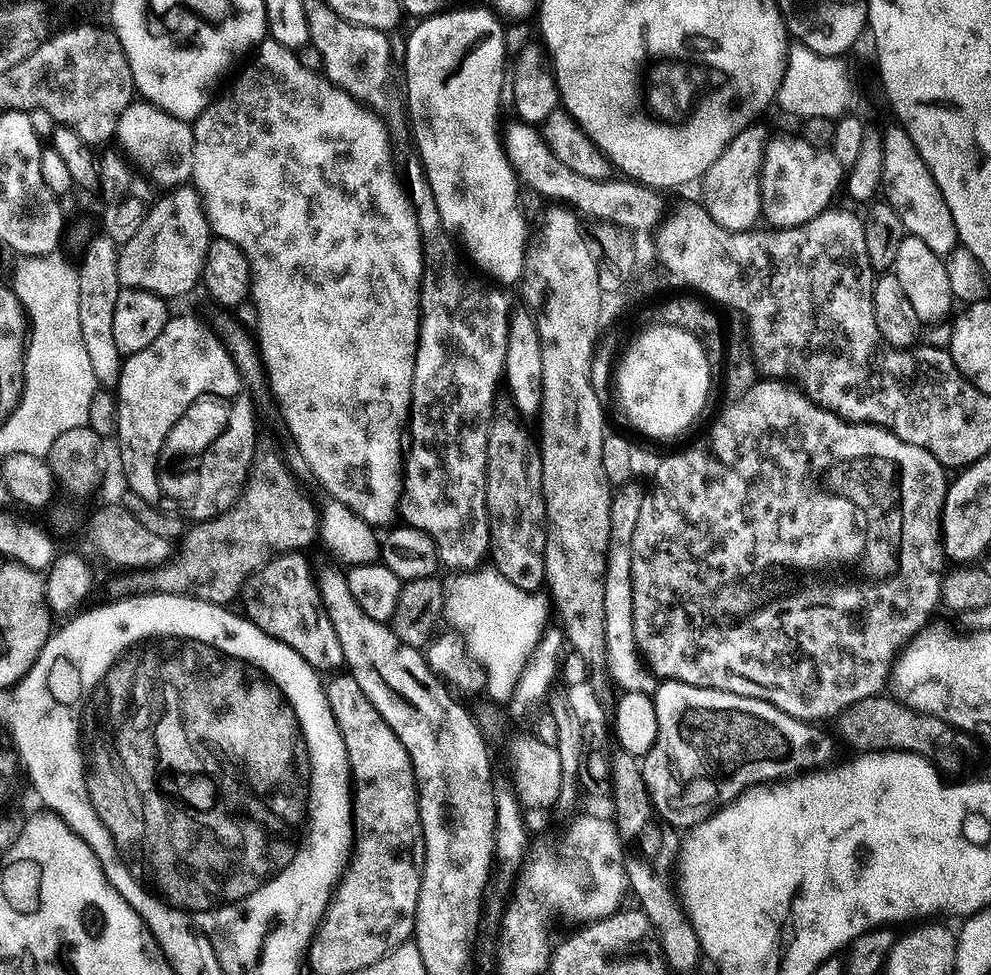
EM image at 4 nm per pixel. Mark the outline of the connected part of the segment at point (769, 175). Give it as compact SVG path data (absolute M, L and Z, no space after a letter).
M803 138L796 140L773 139L764 152L764 166L761 173L761 203L762 216L769 220L773 229L796 228L800 224L810 222L816 217L817 210L824 210L829 207L832 195L841 191L842 181L846 176L845 165L838 162L838 158L827 148L815 148L810 146Z

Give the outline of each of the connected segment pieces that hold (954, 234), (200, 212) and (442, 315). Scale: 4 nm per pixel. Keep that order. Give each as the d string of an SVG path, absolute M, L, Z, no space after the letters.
M893 126L884 128L882 142L882 185L883 199L887 200L894 210L898 210L898 218L902 218L902 226L909 236L922 238L934 254L947 258L960 244L958 226L954 226L954 217L950 214L950 206L946 206L946 198L942 198L942 190L938 190L938 182L934 182L934 174L922 162L922 154L918 154L918 146L910 138L906 129Z
M177 185L163 193L164 195L144 215L142 226L121 245L119 258L116 258L118 283L121 287L145 289L165 300L186 295L203 277L205 256L212 241L211 225L208 223L207 211L203 199L193 185Z
M412 158L404 172L408 175L406 188L410 193L412 207L416 209L416 221L420 227L424 273L420 279L420 333L416 339L412 370L412 402L410 415L406 420L406 436L407 439L408 436L412 439L412 445L409 448L407 445L406 459L402 464L398 516L407 527L422 530L435 542L436 553L439 554L443 567L452 568L448 570L461 574L479 569L490 552L486 510L488 436L497 415L496 387L499 384L501 387L504 380L509 321L514 304L508 301L508 296L504 293L507 291L485 282L479 275L476 277L464 272L460 265L460 256L456 253L457 245L438 214L434 194L424 179L424 169L421 168L419 159Z

